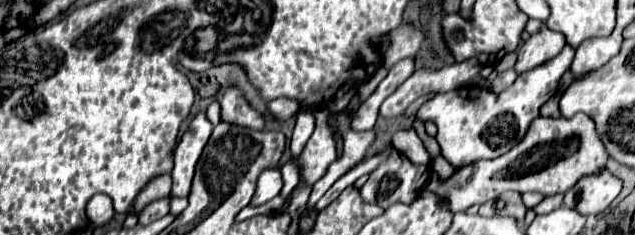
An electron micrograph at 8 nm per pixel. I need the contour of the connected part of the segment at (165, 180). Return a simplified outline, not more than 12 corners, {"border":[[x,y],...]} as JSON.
{"border":[[172,178],[151,180],[136,198],[136,212],[148,202],[168,196]]}

